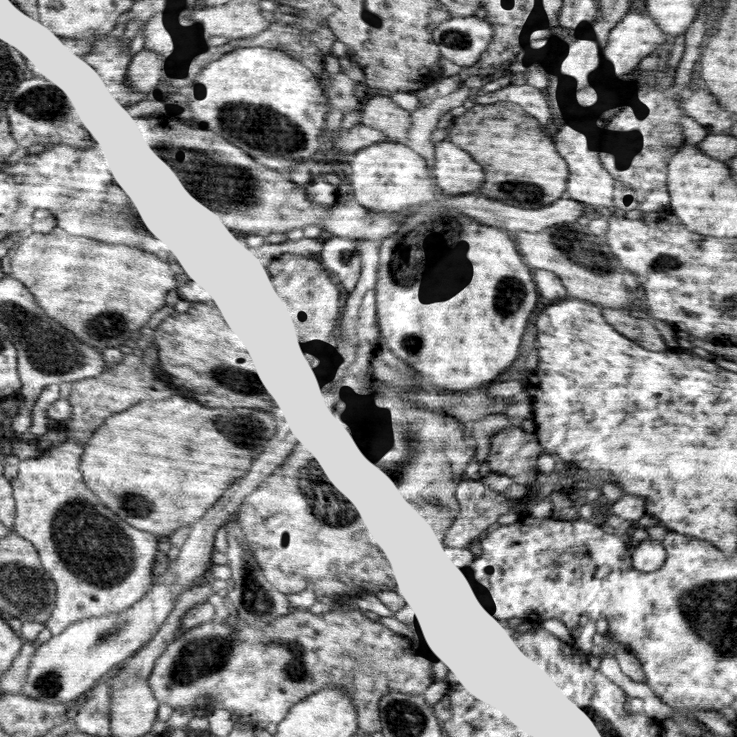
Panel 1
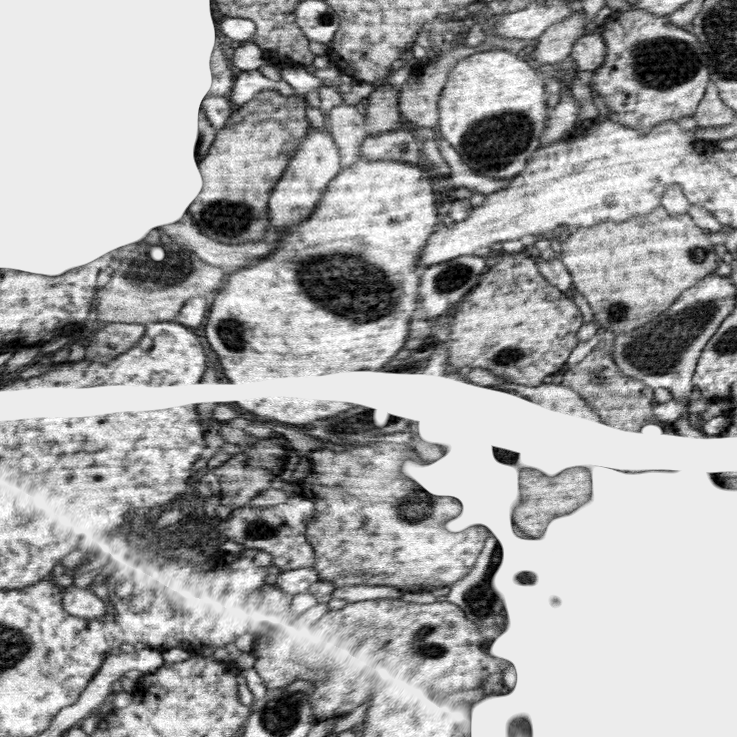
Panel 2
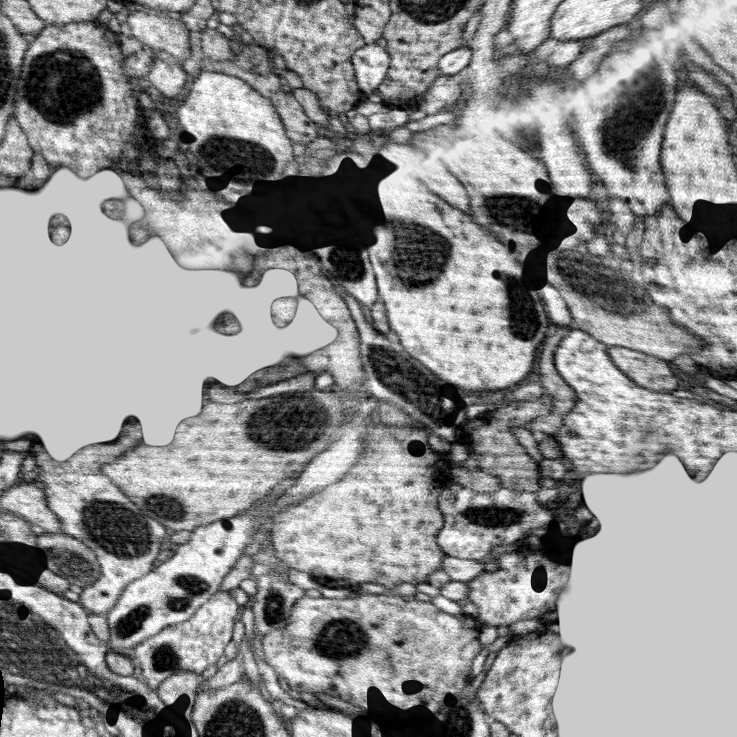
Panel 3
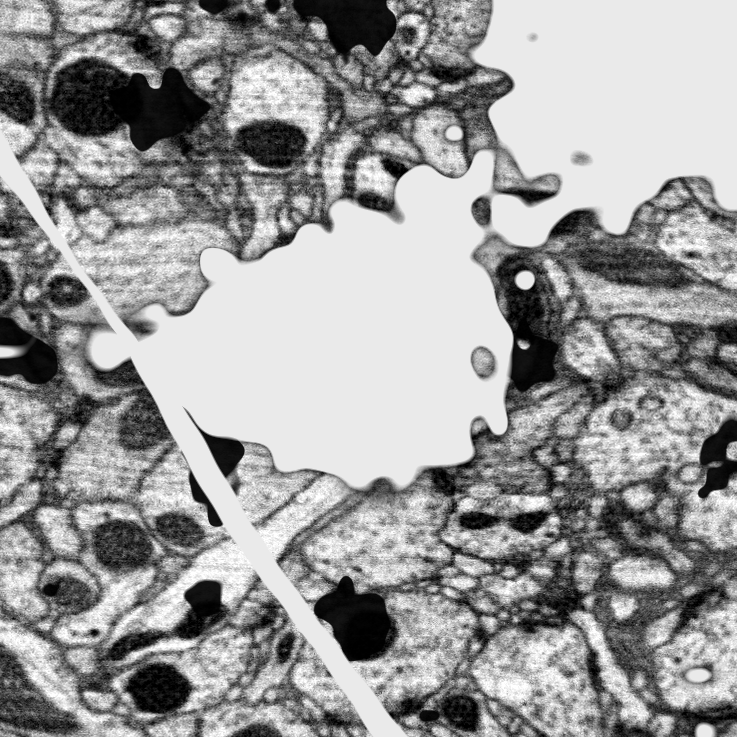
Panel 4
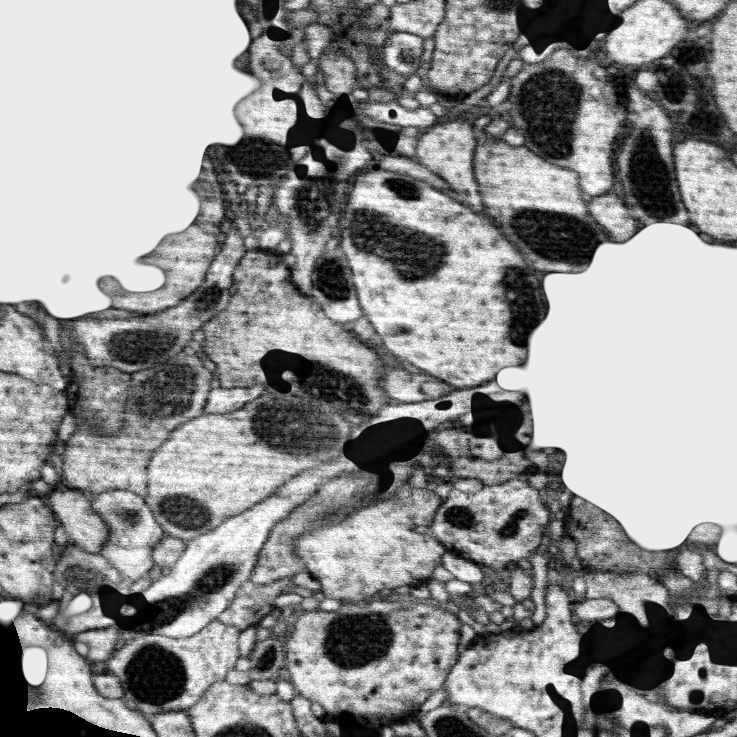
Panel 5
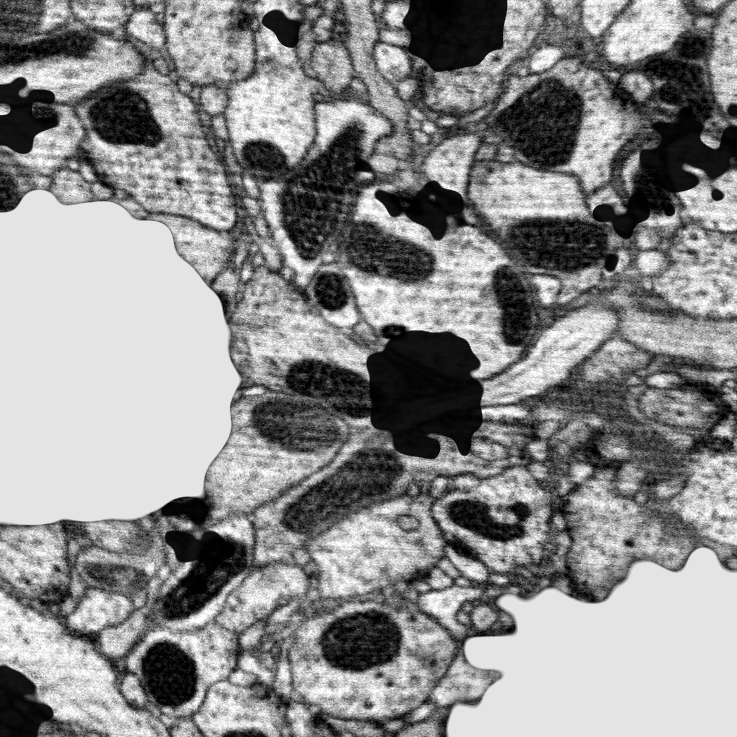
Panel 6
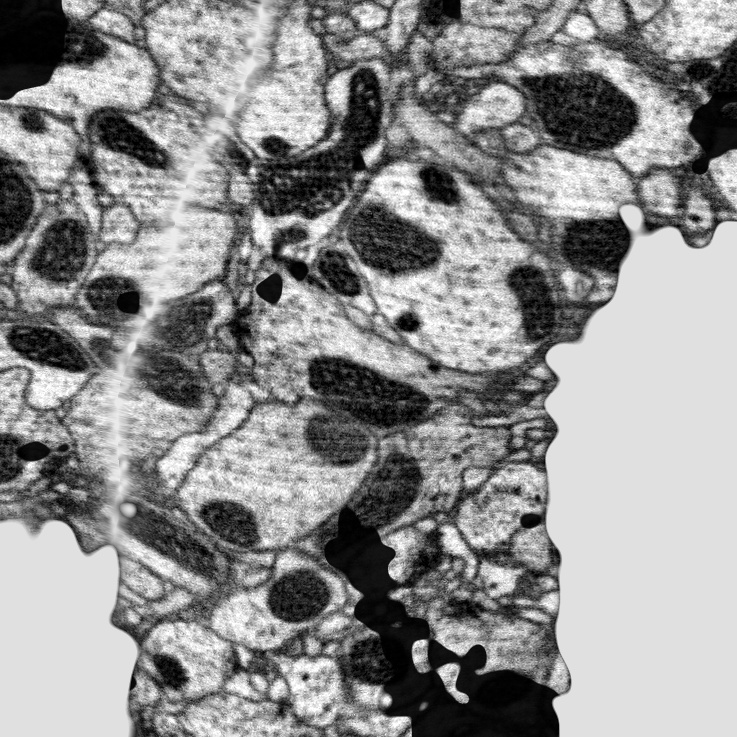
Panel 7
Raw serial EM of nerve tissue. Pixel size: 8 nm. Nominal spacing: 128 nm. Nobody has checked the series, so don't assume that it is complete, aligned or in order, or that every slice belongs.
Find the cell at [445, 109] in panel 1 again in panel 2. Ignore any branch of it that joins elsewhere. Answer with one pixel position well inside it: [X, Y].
[346, 127]

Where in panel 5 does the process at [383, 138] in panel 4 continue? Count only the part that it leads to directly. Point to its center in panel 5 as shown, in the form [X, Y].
[394, 163]

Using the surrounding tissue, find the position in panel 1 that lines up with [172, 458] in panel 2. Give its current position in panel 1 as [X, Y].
[579, 424]

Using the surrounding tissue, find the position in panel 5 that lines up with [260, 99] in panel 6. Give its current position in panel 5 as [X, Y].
[263, 101]

